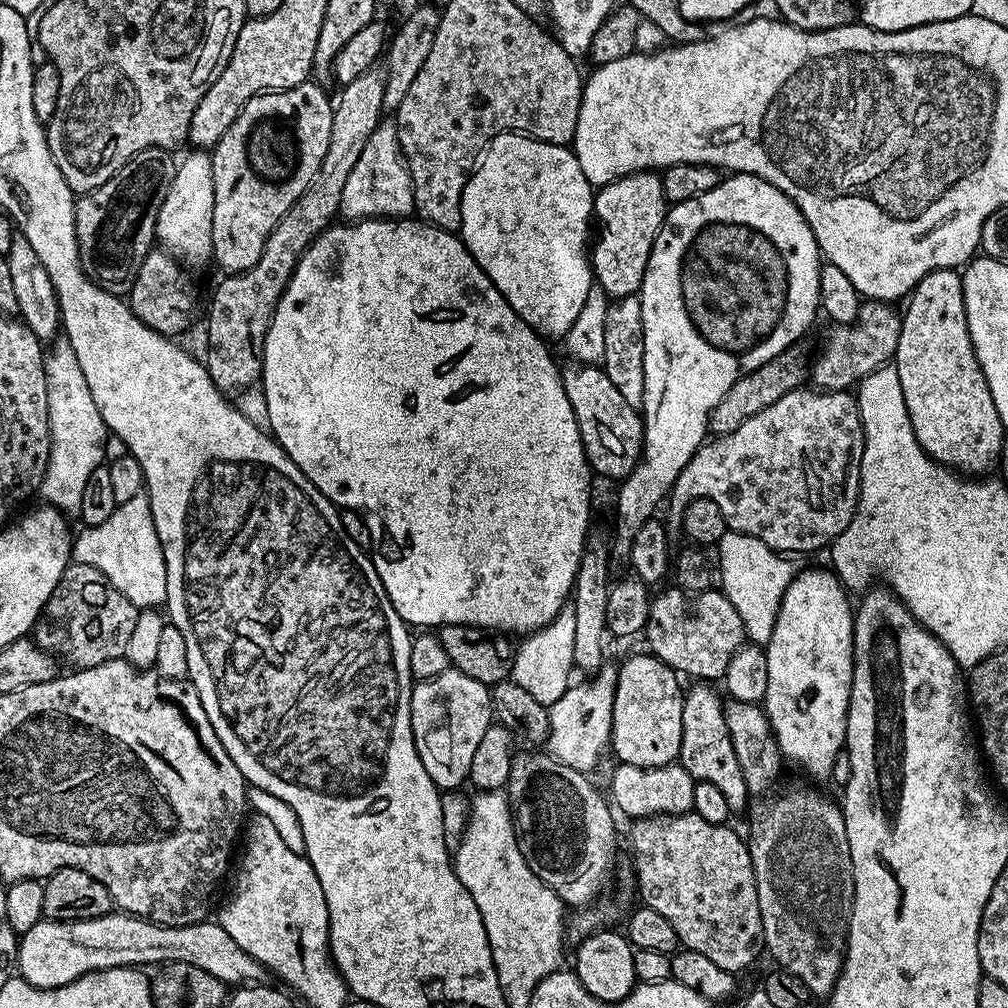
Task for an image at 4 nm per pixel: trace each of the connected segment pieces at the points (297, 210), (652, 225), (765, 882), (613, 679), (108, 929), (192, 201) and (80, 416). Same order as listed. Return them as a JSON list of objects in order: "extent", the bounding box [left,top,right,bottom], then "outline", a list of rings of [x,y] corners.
[{"extent":[206,67,384,394],"outline":[[[379,67],[368,68],[354,82],[343,85],[339,89],[340,97],[335,97],[330,122],[330,146],[326,146],[326,158],[322,158],[322,166],[318,166],[318,174],[310,178],[310,186],[298,194],[294,206],[286,210],[286,214],[274,226],[270,238],[266,238],[266,246],[262,246],[262,258],[254,262],[254,266],[245,272],[234,272],[223,277],[224,281],[212,292],[212,301],[208,304],[208,360],[206,367],[214,386],[225,394],[239,394],[246,388],[251,388],[262,376],[262,353],[266,330],[272,321],[274,310],[278,306],[278,298],[286,290],[294,270],[298,266],[300,256],[309,248],[316,237],[321,236],[326,229],[337,219],[342,190],[350,178],[350,170],[358,163],[358,157],[366,146],[366,138],[374,134],[374,130],[382,122],[380,112],[384,106],[384,73]]]},{"extent":[590,172,666,298],"outline":[[[635,172],[603,185],[594,196],[594,216],[604,225],[590,252],[595,283],[609,298],[639,293],[658,230],[664,221],[666,201],[660,172]]]},{"extent":[748,788,854,998],"outline":[[[792,788],[777,798],[776,804],[764,808],[756,816],[752,824],[752,840],[748,844],[748,853],[752,855],[754,878],[758,886],[758,904],[762,910],[762,930],[764,931],[764,948],[777,960],[783,971],[802,978],[813,997],[827,998],[832,995],[832,988],[838,982],[840,971],[844,965],[844,950],[848,942],[848,919],[852,913],[852,895],[854,894],[854,878],[852,877],[852,859],[850,858],[850,838],[846,838],[846,822],[844,809],[839,803],[831,804],[826,797],[814,789]]]},{"extent":[546,662,618,774],"outline":[[[605,662],[591,677],[592,684],[573,683],[548,708],[550,726],[546,741],[547,755],[574,770],[588,774],[600,760],[604,748],[609,747],[612,739],[612,711],[614,694],[618,682],[618,668],[614,663]]]},{"extent":[18,910,266,988],"outline":[[[113,910],[104,916],[89,920],[39,920],[30,930],[26,930],[18,940],[20,954],[18,957],[19,979],[30,982],[35,988],[57,988],[66,986],[78,978],[91,972],[101,972],[111,968],[140,968],[144,964],[189,964],[214,978],[218,978],[225,986],[251,986],[265,979],[266,969],[254,959],[215,919],[203,920],[200,924],[190,926],[162,926],[142,916],[130,916],[126,912]]]},{"extent":[156,150,214,265],"outline":[[[192,150],[189,156],[177,163],[174,182],[170,182],[170,190],[166,194],[166,202],[162,202],[162,210],[158,210],[156,223],[156,240],[163,251],[171,252],[177,260],[185,265],[204,264],[212,260],[212,219],[214,218],[214,178],[212,177],[212,158],[207,151]]]},{"extent":[39,338,110,517],"outline":[[[60,338],[51,345],[44,361],[44,369],[48,375],[48,421],[52,445],[50,458],[44,480],[40,483],[39,495],[44,496],[45,505],[57,508],[65,517],[79,517],[82,510],[82,494],[86,494],[86,481],[90,474],[105,463],[104,447],[110,435],[108,427],[102,422],[102,414],[98,414],[98,406],[94,406],[94,394],[90,394],[90,386],[86,386],[86,377],[82,374],[82,366],[78,366],[78,358],[74,358],[74,350],[67,339]]]}]

